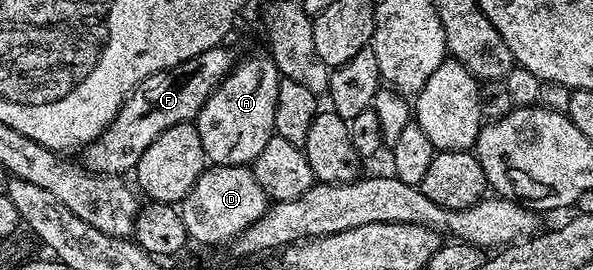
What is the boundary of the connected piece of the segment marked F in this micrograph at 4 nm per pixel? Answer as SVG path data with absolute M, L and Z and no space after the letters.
M225 44L217 45L215 49L204 51L171 69L156 71L156 75L148 75L148 79L141 81L130 92L110 126L93 143L85 146L84 168L87 172L117 177L126 175L129 169L130 172L137 170L140 155L152 147L152 139L156 139L156 135L185 121L193 122L236 64L236 57L226 48Z

